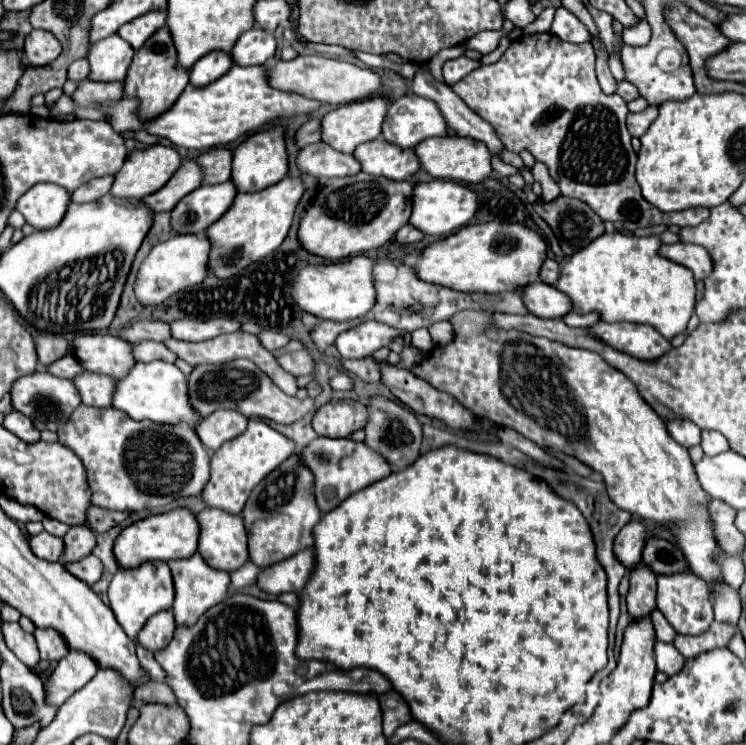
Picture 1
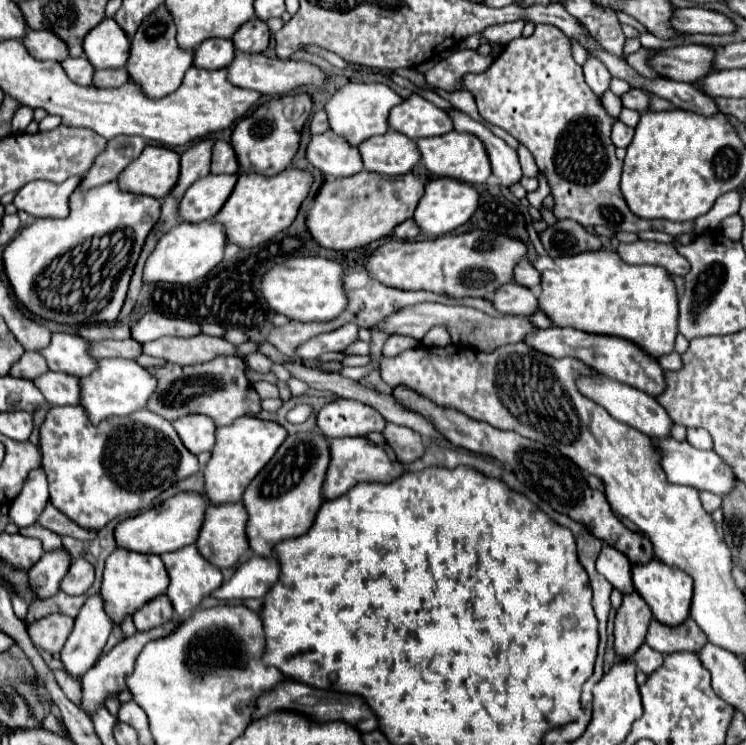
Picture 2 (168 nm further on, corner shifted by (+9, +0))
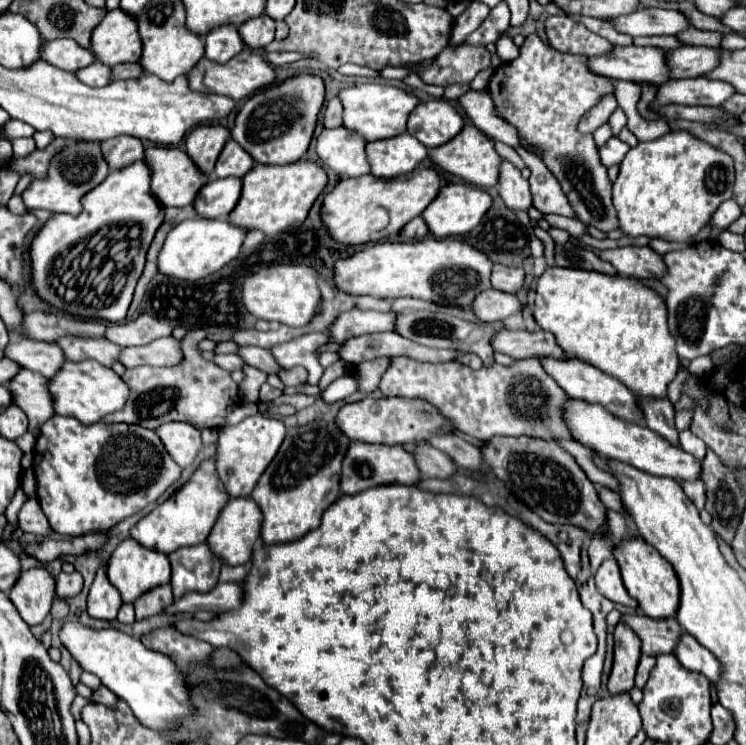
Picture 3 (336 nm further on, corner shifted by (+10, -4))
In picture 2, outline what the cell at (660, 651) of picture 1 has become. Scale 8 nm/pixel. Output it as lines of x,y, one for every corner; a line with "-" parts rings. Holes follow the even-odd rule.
641,644
641,648
635,652
633,660
639,670
643,670
645,674
653,674
663,664
663,654
655,652
649,644

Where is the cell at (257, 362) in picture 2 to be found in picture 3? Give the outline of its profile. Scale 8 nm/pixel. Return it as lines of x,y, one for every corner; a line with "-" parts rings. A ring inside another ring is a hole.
218,354
218,356
214,356
212,358
212,362
214,364
218,364
220,368
224,368
224,370
240,370
244,364
238,360
238,356
236,354

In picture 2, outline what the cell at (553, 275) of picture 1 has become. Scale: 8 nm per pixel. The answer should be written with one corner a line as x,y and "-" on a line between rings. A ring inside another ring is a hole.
521,260
515,266
515,282
521,286
527,286
531,290
537,290
541,284
541,274
535,270
535,266
529,260

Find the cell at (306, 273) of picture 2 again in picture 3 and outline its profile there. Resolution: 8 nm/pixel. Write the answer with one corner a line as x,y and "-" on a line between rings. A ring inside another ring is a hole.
278,264
262,268
256,274
250,274
242,282
242,304
246,310
262,320
280,322
286,326
306,326
320,306
318,290
318,272
310,266
298,264

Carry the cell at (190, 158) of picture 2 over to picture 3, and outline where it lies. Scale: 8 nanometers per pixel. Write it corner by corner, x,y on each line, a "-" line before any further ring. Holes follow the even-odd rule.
198,126
186,138
186,152
202,172
212,174
228,138
230,130
224,126

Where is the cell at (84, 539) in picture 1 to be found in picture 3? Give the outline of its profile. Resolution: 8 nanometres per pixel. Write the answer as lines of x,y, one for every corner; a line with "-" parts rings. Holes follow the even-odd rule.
32,568
20,574
8,598
28,626
42,624
54,600
54,576
44,568

